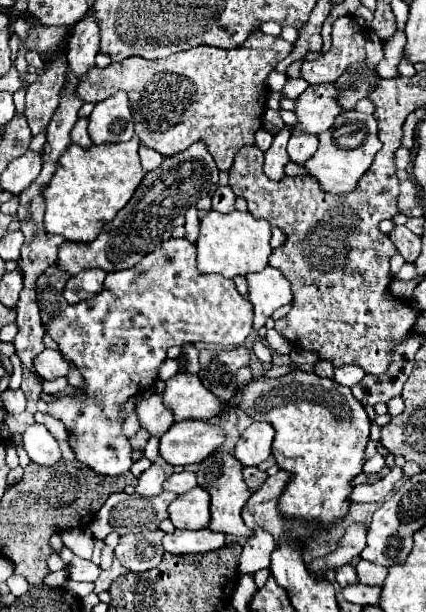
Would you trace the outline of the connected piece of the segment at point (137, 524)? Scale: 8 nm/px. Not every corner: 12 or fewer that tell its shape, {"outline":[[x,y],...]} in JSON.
{"outline":[[114,493],[90,523],[94,539],[154,531],[176,493]]}

